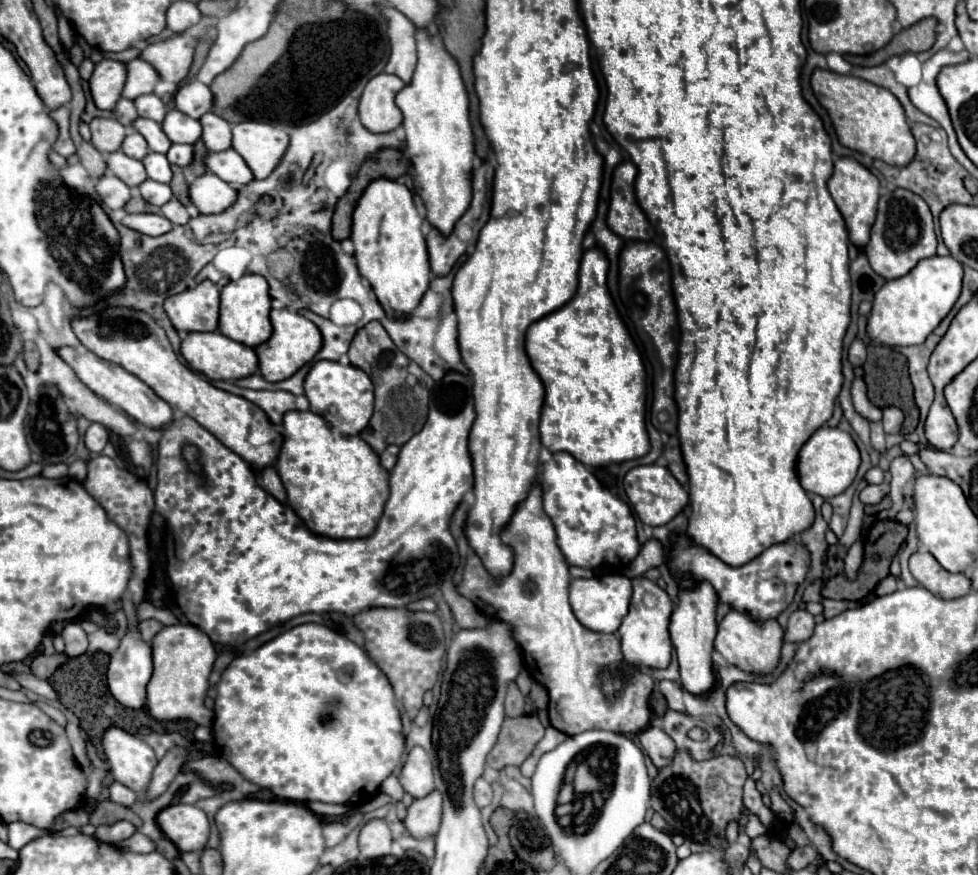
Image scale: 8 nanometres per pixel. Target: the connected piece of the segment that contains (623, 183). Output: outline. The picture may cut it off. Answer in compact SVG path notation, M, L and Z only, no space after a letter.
M630 160L616 166L610 188L610 208L606 224L624 240L654 240L656 230L636 202L636 174L638 170Z

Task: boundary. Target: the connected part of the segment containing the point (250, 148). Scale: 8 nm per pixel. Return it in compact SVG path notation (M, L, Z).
M250 119L240 122L240 124L232 124L232 148L244 158L244 162L252 170L254 178L258 178L258 180L268 178L288 148L288 129L284 124L278 124L278 122L268 124L268 122L256 122L256 120Z

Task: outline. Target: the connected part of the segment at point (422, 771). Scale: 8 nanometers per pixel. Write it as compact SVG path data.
M412 748L400 772L400 784L412 798L424 798L434 790L432 762L424 748Z

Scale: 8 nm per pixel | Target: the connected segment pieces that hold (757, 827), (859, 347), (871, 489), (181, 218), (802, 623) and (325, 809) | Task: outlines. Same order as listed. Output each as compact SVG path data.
M750 814L750 816L748 816L748 826L746 826L746 832L748 832L748 836L750 836L750 838L756 838L756 836L766 834L766 828L760 824L760 820L758 820L754 814Z
M854 340L854 342L852 342L852 346L850 346L850 350L848 350L848 360L850 360L850 364L852 364L854 368L858 368L858 366L864 364L864 360L866 360L866 348L864 348L862 340Z
M882 482L882 484L868 484L862 492L860 492L860 502L862 504L878 504L884 496L888 494L888 484Z
M172 198L170 202L166 202L160 210L162 210L162 214L164 214L172 224L186 224L186 222L190 220L186 208L184 208L176 198Z
M796 610L788 620L784 640L786 642L804 642L814 632L814 626L816 626L816 622L808 610Z
M310 802L308 804L312 812L316 812L318 816L342 816L348 808L346 806L338 806L338 804L324 804L324 802Z

